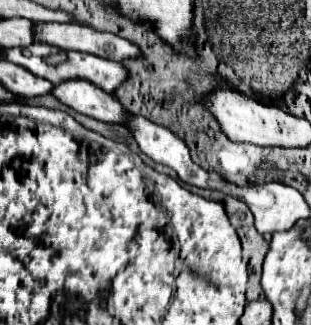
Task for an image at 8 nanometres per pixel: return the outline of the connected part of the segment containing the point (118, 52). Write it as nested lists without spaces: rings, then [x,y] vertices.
[[[35,22],[33,36],[39,44],[57,46],[63,50],[89,52],[115,62],[137,56],[137,46],[133,46],[131,42],[115,34],[97,32],[93,28],[73,22]]]

